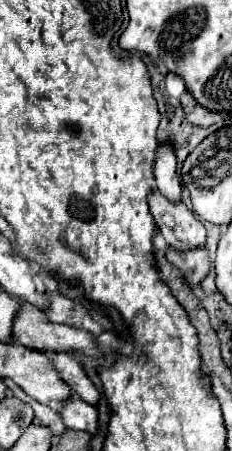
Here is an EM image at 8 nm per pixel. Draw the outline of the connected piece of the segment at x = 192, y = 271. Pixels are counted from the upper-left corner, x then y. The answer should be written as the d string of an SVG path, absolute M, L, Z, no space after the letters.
M205 247L191 249L191 251L175 251L175 249L169 249L167 251L167 261L173 263L181 271L181 275L185 277L185 281L191 287L199 287L201 281L207 277L209 267L211 267Z

